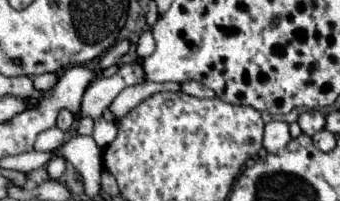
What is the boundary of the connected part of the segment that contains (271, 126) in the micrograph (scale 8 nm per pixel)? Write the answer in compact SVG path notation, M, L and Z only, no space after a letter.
M269 121L265 125L263 147L269 153L281 153L287 147L289 141L291 141L291 135L289 135L289 125L287 123L283 123L283 121Z

